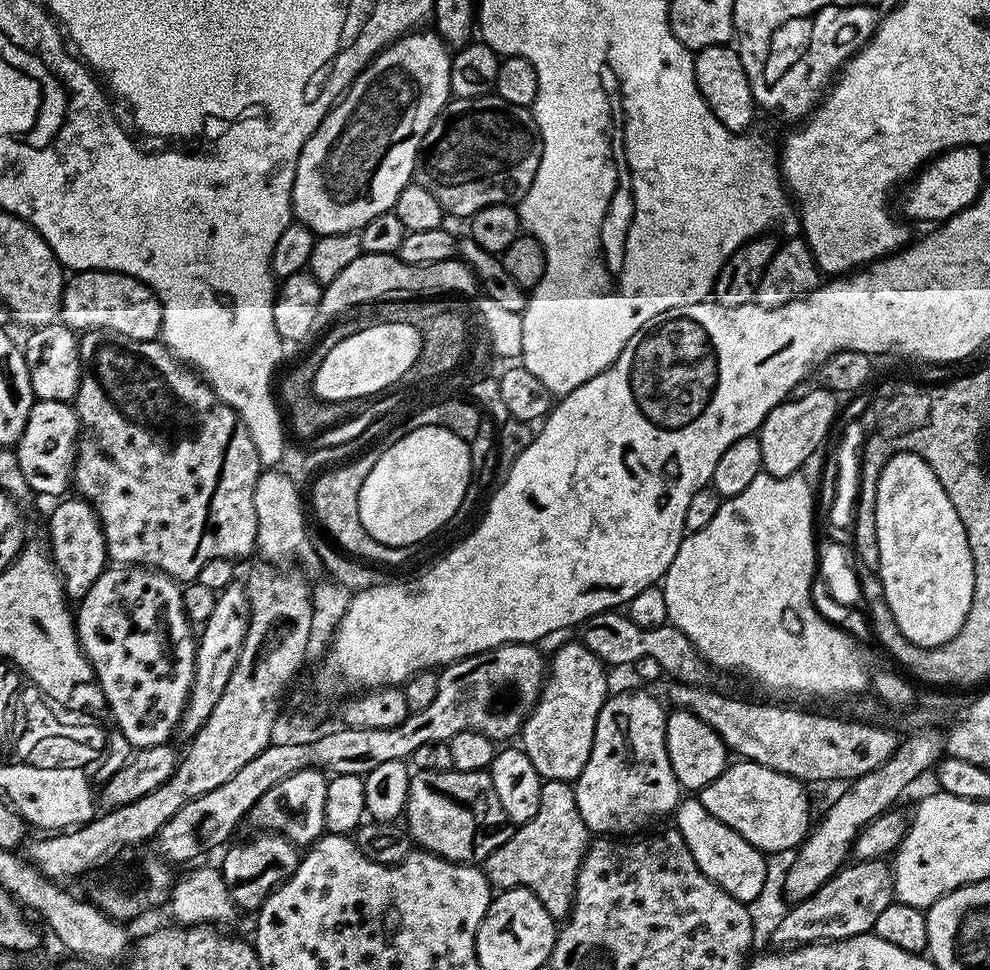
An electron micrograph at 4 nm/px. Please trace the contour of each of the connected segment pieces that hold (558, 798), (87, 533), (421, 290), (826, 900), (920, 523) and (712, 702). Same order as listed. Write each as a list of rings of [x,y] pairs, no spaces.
[[[545,780],[538,814],[519,825],[502,846],[482,861],[482,871],[493,889],[525,888],[546,906],[553,920],[560,922],[572,910],[580,863],[588,852],[590,833],[578,810],[573,785],[566,780]]]
[[[64,498],[60,504],[48,516],[48,540],[52,563],[56,565],[56,571],[60,573],[60,579],[64,581],[64,594],[69,601],[78,602],[98,582],[98,578],[109,567],[108,547],[104,541],[104,528],[100,524],[100,518],[96,515],[95,508],[83,498],[68,500]]]
[[[366,252],[354,258],[354,262],[350,262],[350,266],[342,270],[342,274],[338,274],[338,278],[323,285],[320,315],[324,318],[336,316],[347,308],[356,308],[359,304],[370,303],[371,300],[388,300],[391,296],[444,296],[447,292],[468,296],[472,291],[477,291],[477,288],[476,273],[460,258],[410,266],[390,252],[386,254]]]
[[[887,859],[848,862],[814,894],[797,900],[787,909],[785,918],[774,931],[771,943],[776,946],[823,944],[825,940],[845,940],[872,932],[882,910],[894,902],[896,878]]]
[[[899,452],[894,454],[884,464],[882,474],[878,478],[878,490],[876,491],[876,541],[878,542],[878,554],[880,555],[880,588],[882,599],[888,604],[888,609],[894,614],[894,622],[898,622],[898,628],[910,642],[914,642],[923,648],[937,648],[954,638],[962,630],[966,622],[966,614],[970,614],[970,602],[974,598],[974,562],[972,561],[972,551],[966,538],[964,523],[958,518],[958,510],[950,502],[950,498],[944,489],[944,483],[930,470],[930,466],[917,452]]]
[[[679,682],[671,686],[672,700],[676,703],[673,705],[706,722],[720,735],[729,753],[803,780],[808,786],[823,780],[851,782],[870,774],[870,770],[878,770],[896,753],[898,736],[888,728],[879,728],[876,722],[843,720],[840,716],[783,708],[780,704],[751,704],[748,700],[723,696],[712,686]]]

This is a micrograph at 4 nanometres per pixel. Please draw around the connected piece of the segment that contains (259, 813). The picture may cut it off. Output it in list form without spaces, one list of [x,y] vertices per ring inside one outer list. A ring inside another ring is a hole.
[[[318,768],[298,770],[298,774],[278,782],[278,786],[270,786],[270,790],[258,798],[251,810],[250,820],[260,827],[257,829],[274,830],[275,835],[284,836],[291,844],[310,846],[326,832],[324,807],[328,782],[329,777]]]

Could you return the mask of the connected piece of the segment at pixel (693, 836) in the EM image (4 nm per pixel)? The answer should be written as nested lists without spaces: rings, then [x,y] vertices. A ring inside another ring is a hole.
[[[688,798],[681,799],[676,806],[675,820],[675,831],[680,832],[686,846],[690,846],[690,854],[694,854],[694,862],[702,870],[702,874],[710,877],[718,887],[726,890],[726,894],[730,894],[736,900],[749,902],[758,898],[763,883],[766,882],[765,853],[755,848],[750,842],[746,842],[746,838],[742,838],[742,834],[730,830],[730,826],[718,822],[718,818],[714,818],[710,814],[710,810],[706,810],[706,806],[702,806],[699,798],[692,798],[692,800],[688,800]]]

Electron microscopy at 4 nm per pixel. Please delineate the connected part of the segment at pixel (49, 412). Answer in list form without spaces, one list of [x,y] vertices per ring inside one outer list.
[[[37,400],[26,418],[26,430],[14,446],[18,466],[26,474],[33,493],[60,498],[73,483],[72,467],[76,465],[76,445],[80,435],[80,420],[71,403],[63,400]]]

